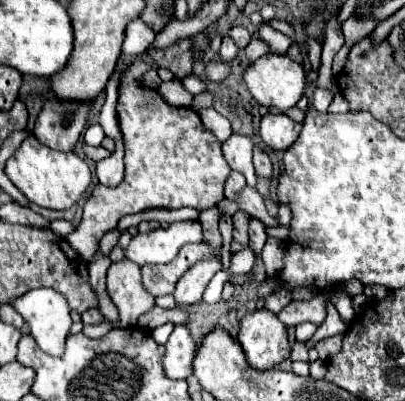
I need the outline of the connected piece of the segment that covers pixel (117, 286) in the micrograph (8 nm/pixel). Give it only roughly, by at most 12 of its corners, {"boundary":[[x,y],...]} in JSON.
{"boundary":[[123,259],[107,271],[119,325],[155,307],[141,267]]}

